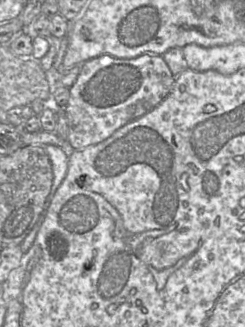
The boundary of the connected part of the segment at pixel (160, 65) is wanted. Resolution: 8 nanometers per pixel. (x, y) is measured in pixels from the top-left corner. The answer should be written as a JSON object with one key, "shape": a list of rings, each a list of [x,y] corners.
{"shape":[[[156,54],[131,59],[101,55],[80,66],[65,107],[67,142],[73,150],[101,143],[122,126],[151,111],[169,94],[175,81],[162,55]]]}

